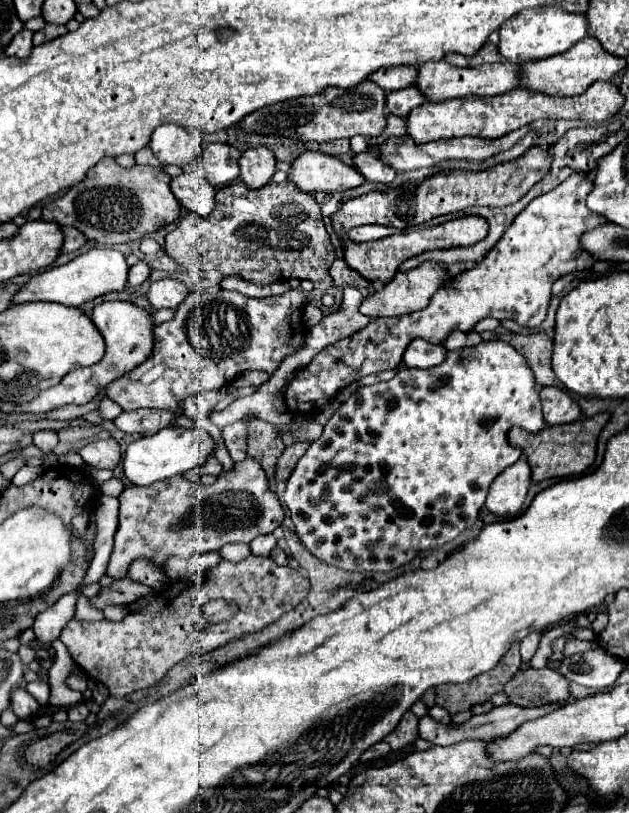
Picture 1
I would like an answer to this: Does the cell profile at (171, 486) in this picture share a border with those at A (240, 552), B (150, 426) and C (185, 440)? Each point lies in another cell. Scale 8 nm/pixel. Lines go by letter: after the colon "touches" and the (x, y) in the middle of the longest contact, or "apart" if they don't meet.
A: touches (232, 543)
B: apart
C: touches (155, 481)

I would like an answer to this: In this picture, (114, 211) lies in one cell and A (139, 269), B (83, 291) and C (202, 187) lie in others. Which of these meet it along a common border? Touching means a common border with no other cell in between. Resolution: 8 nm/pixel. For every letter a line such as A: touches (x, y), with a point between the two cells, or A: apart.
A: apart
B: touches (107, 245)
C: touches (173, 193)

